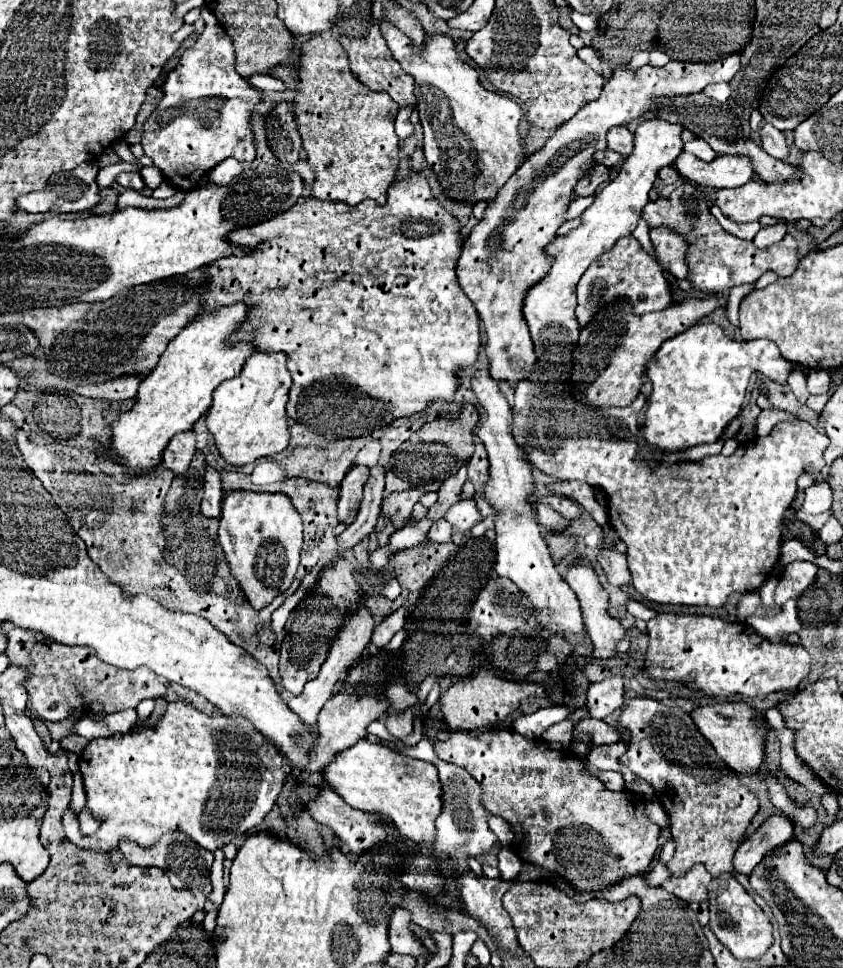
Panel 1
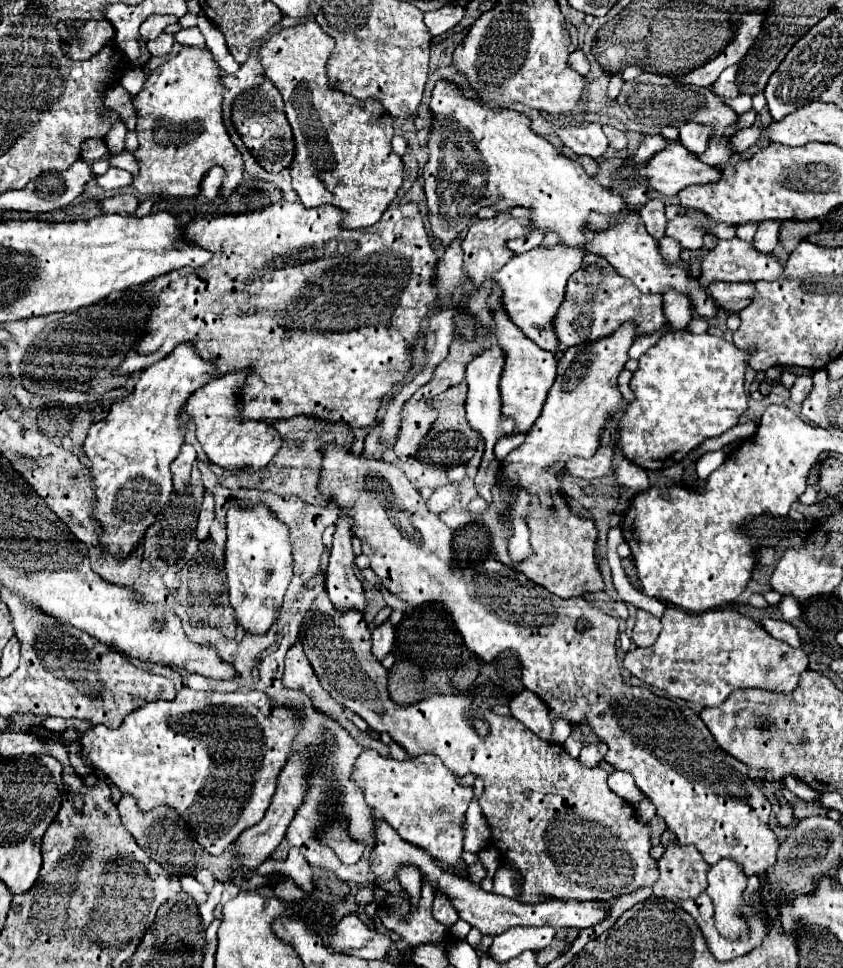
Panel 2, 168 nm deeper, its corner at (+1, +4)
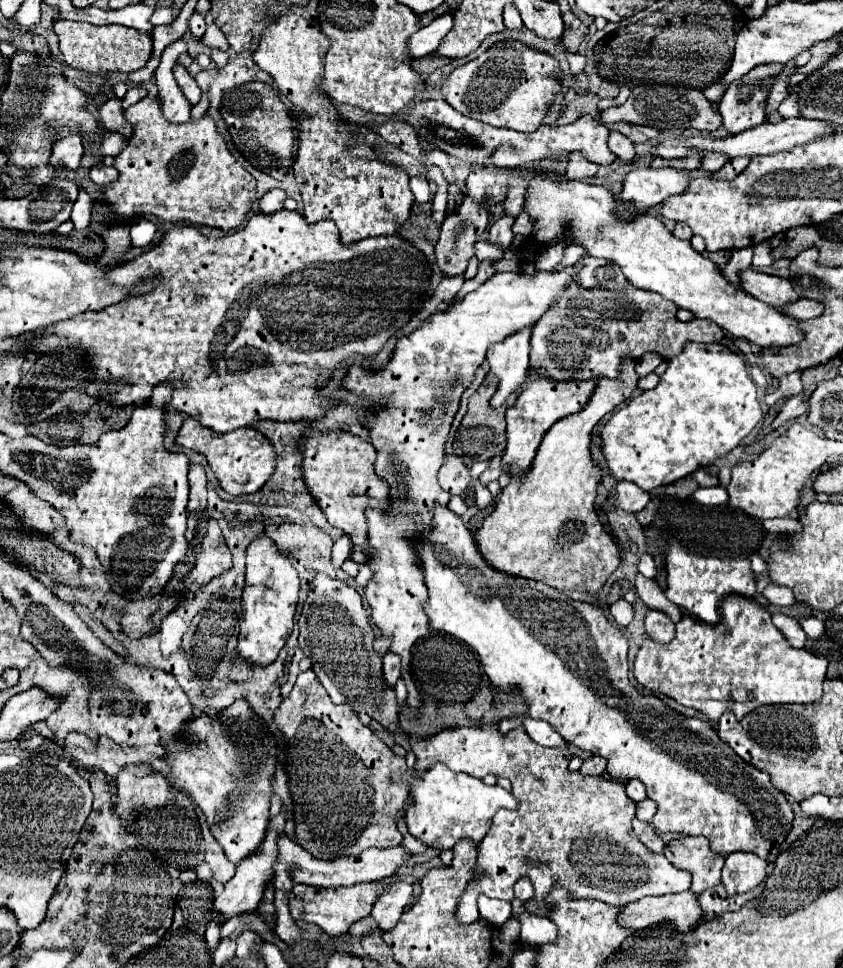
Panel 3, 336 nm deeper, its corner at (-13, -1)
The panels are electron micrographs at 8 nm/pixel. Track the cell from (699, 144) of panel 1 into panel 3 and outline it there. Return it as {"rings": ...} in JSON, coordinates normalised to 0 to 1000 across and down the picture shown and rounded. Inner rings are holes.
{"rings":[[[899,67],[875,84],[868,84],[854,104],[854,117],[859,121],[861,139],[880,137],[909,125],[909,96],[899,90],[902,82],[925,77],[925,67]]]}

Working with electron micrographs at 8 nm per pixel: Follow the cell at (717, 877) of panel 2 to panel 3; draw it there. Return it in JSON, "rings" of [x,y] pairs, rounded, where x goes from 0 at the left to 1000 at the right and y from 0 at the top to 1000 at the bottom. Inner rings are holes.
{"rings":[[[868,881],[856,898],[856,914],[864,925],[892,920],[909,906],[911,892],[894,881]]]}

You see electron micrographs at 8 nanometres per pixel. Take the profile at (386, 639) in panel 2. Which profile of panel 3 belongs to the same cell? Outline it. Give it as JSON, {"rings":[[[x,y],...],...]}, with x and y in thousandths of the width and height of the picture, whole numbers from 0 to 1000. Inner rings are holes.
{"rings":[[[458,673],[458,677],[456,677],[456,699],[458,699],[460,708],[470,708],[470,704],[474,701],[474,695],[477,695],[474,683],[477,683],[474,677]]]}

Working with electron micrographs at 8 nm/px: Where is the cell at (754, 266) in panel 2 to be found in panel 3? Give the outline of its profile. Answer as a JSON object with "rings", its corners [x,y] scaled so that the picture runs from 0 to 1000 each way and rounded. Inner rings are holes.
{"rings":[[[892,276],[878,280],[875,286],[878,286],[878,296],[887,305],[892,305],[911,315],[930,315],[930,313],[947,309],[947,303],[937,294],[937,288],[902,282],[902,280],[894,280]]]}

